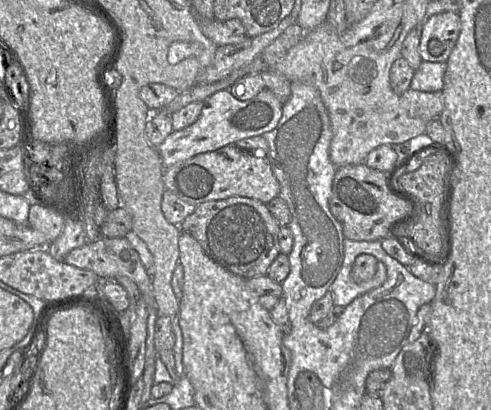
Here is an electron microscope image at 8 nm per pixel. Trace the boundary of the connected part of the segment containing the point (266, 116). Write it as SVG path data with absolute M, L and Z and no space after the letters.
M221 90L203 103L201 114L195 123L182 130L173 131L156 148L164 169L195 155L211 152L227 145L236 144L239 140L272 131L278 125L283 109L283 104L269 90L262 90L249 100L239 100L229 90Z

